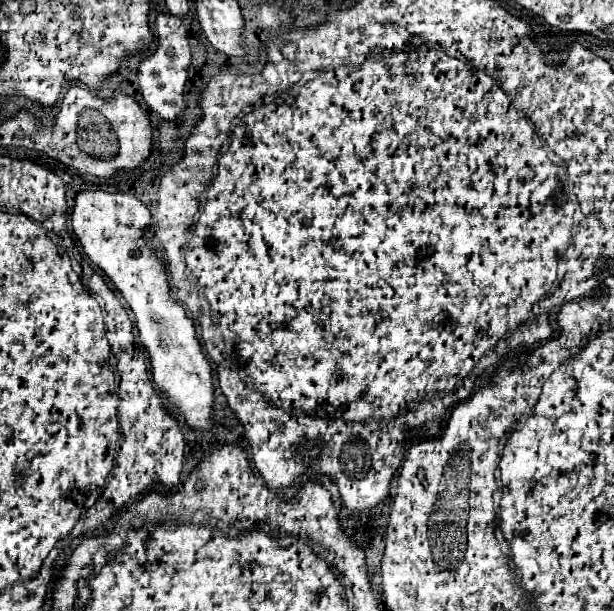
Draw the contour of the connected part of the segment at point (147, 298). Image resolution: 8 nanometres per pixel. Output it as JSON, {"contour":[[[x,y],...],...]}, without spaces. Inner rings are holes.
{"contour":[[[84,191],[76,195],[72,213],[74,233],[90,261],[104,271],[130,305],[140,331],[140,343],[150,353],[154,383],[176,403],[180,415],[192,429],[208,431],[214,413],[212,369],[202,353],[190,317],[182,315],[184,309],[170,295],[164,263],[144,239],[146,227],[153,223],[148,207],[132,193]]]}

